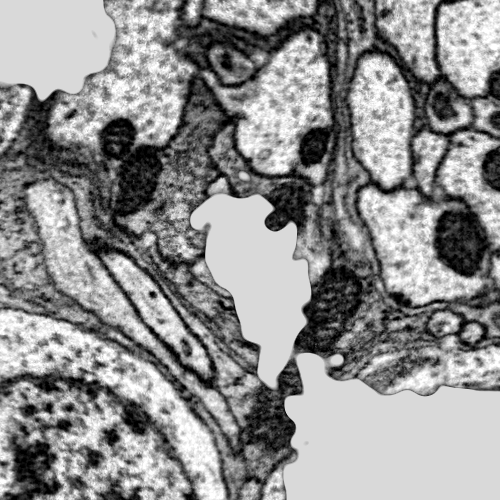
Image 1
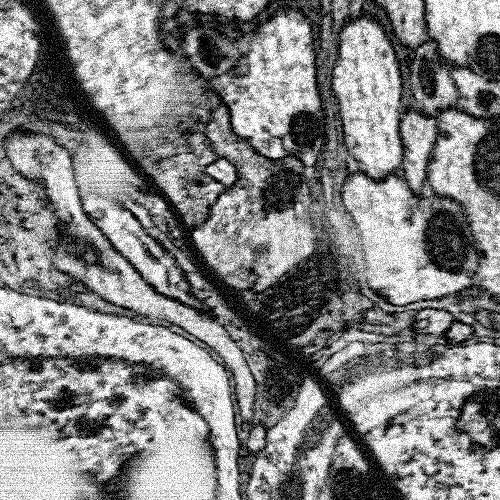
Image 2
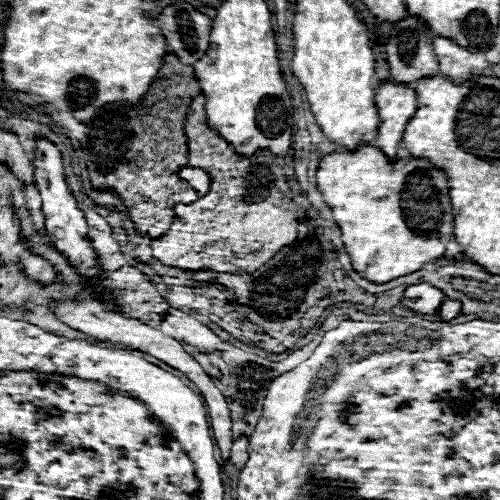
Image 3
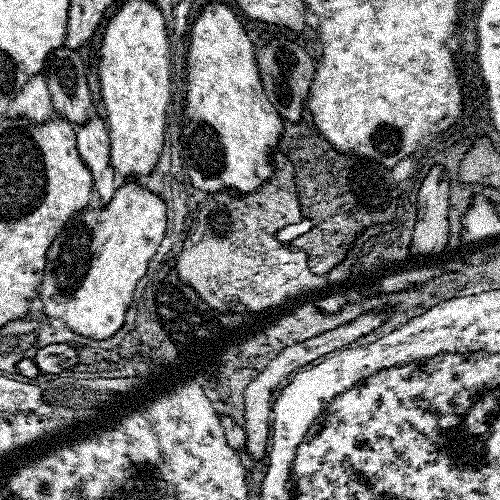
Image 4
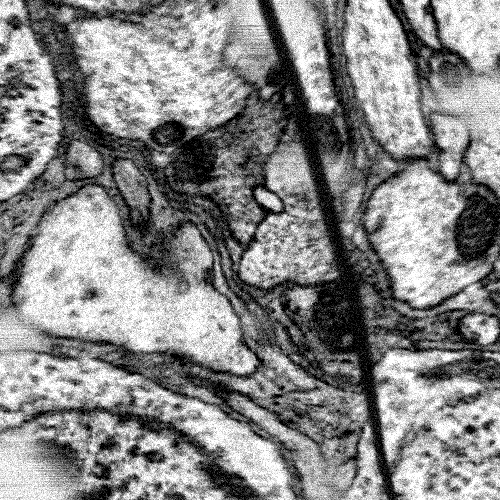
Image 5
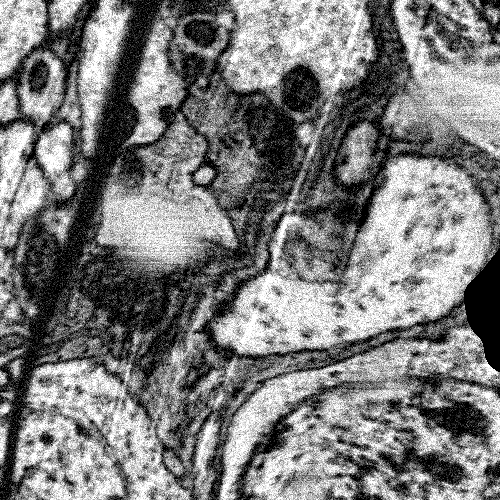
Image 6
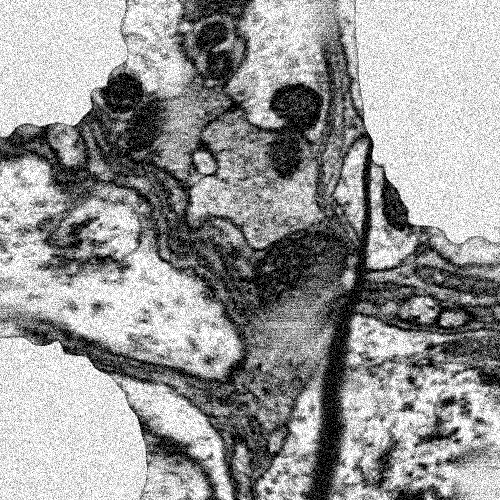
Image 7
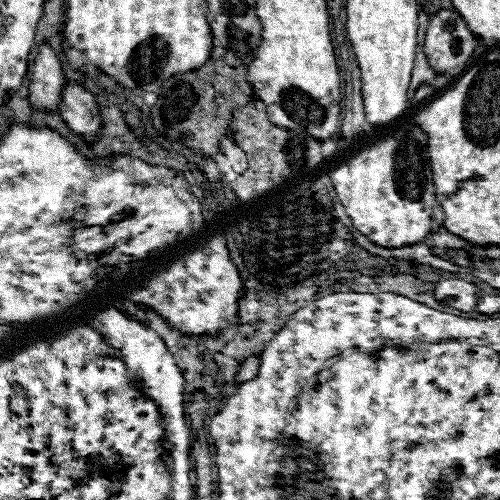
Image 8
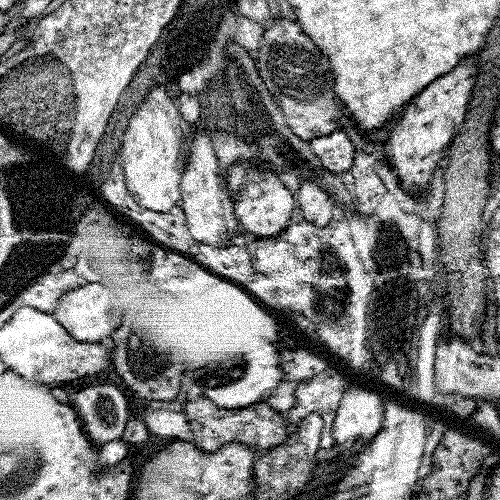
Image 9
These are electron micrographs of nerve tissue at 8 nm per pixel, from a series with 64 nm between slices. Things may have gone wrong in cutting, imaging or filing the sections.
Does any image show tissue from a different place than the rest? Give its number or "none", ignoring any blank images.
9

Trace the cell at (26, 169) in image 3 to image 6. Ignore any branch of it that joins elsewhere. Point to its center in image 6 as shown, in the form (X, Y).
(403, 119)

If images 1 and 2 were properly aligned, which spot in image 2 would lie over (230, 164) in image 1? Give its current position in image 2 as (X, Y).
(230, 146)

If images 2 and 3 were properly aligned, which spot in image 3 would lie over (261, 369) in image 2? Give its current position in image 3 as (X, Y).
(231, 389)

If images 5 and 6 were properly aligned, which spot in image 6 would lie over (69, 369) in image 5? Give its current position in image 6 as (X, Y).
(420, 343)

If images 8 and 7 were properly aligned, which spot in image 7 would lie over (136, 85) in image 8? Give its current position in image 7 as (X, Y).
(113, 108)

